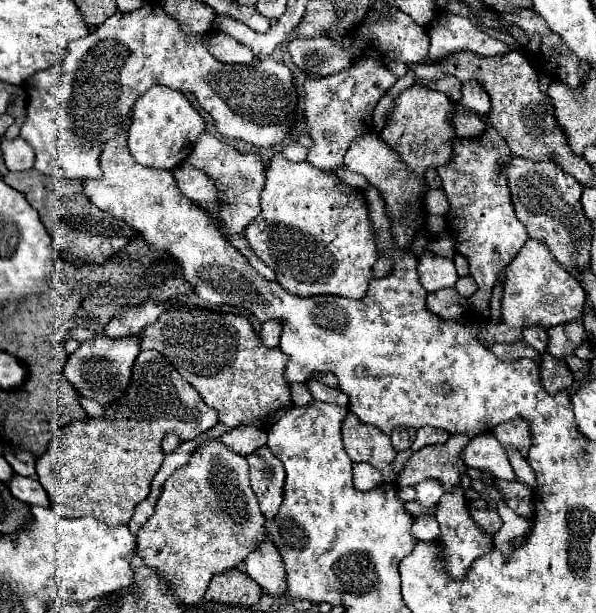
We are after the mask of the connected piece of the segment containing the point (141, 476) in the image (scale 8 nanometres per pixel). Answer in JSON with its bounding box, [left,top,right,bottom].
[36,351,218,525]

